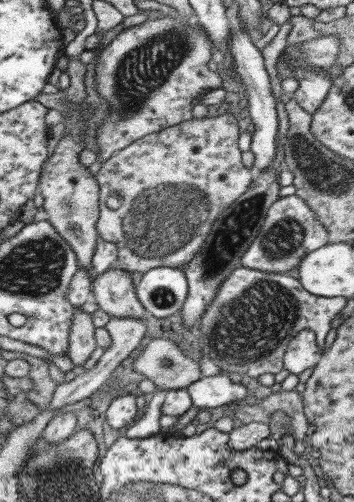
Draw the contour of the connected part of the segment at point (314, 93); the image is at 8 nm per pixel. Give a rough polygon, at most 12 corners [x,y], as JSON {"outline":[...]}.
{"outline":[[335,35],[286,45],[279,79],[294,78],[292,96],[310,115],[332,85]]}

